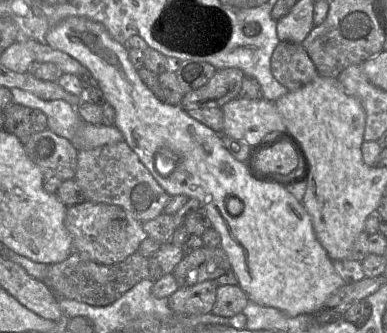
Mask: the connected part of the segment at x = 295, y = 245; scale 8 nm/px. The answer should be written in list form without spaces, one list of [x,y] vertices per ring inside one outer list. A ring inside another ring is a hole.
[[[80,16],[67,17],[49,30],[46,43],[76,59],[90,72],[106,101],[115,109],[114,125],[159,185],[170,196],[186,195],[200,201],[212,227],[220,234],[220,246],[227,254],[238,285],[247,294],[249,302],[274,307],[287,316],[314,314],[324,307],[333,292],[346,284],[336,272],[334,260],[318,241],[303,203],[287,188],[253,179],[243,162],[235,159],[225,148],[221,134],[190,117],[180,105],[169,105],[159,100],[141,80],[129,59],[127,47],[116,41],[101,23]],[[230,196],[243,202],[243,211],[238,215],[227,211],[226,200]]]

